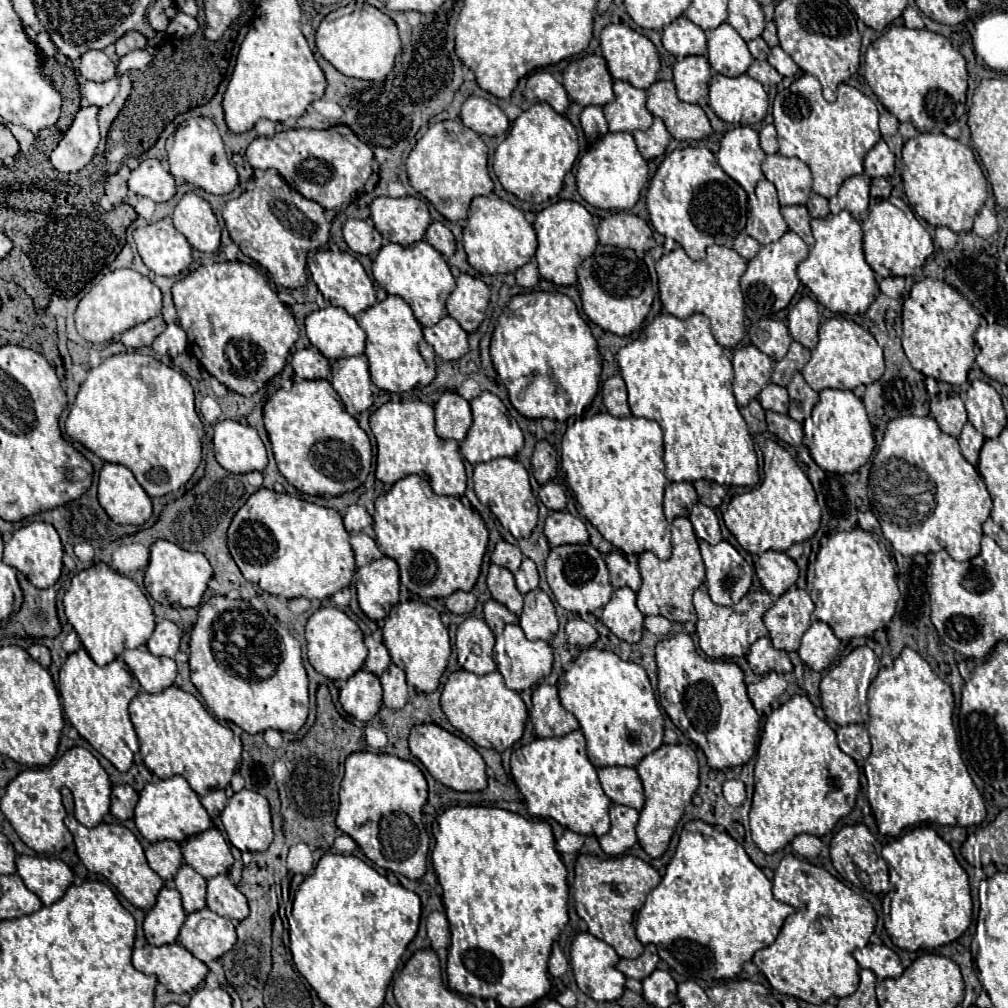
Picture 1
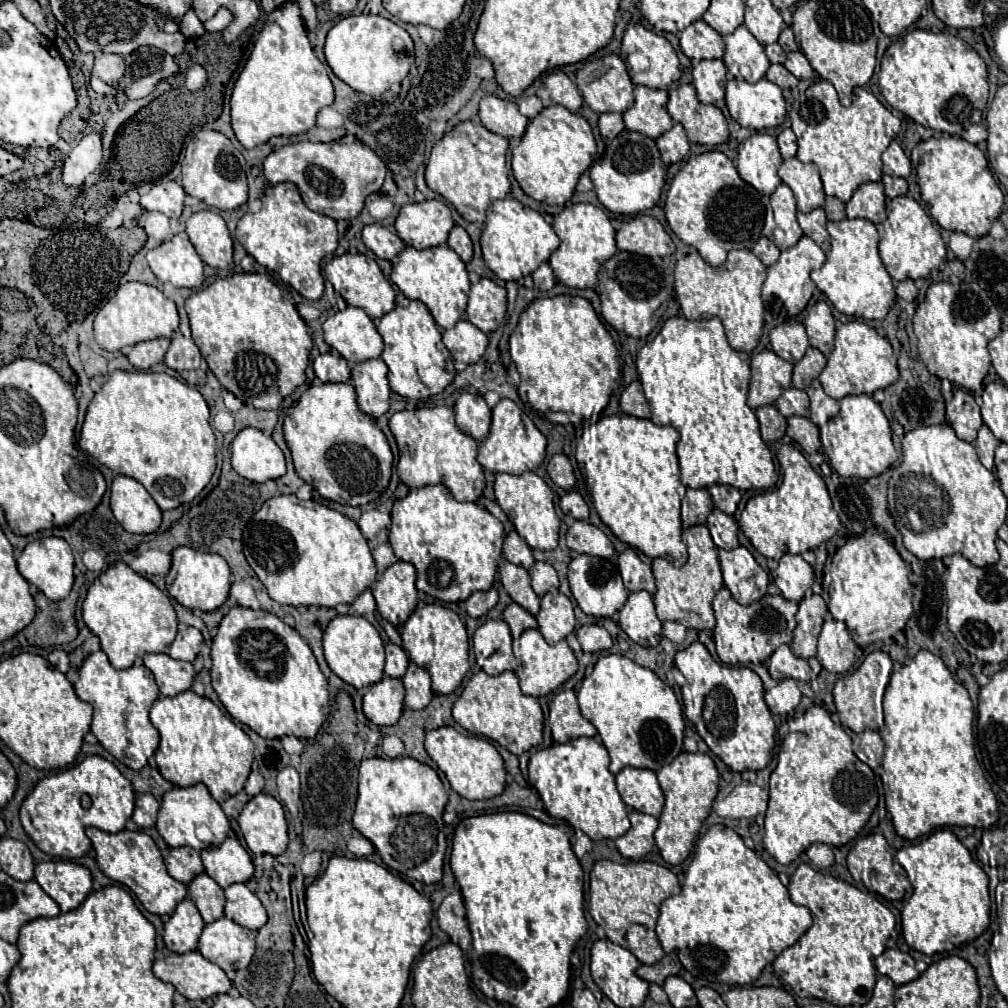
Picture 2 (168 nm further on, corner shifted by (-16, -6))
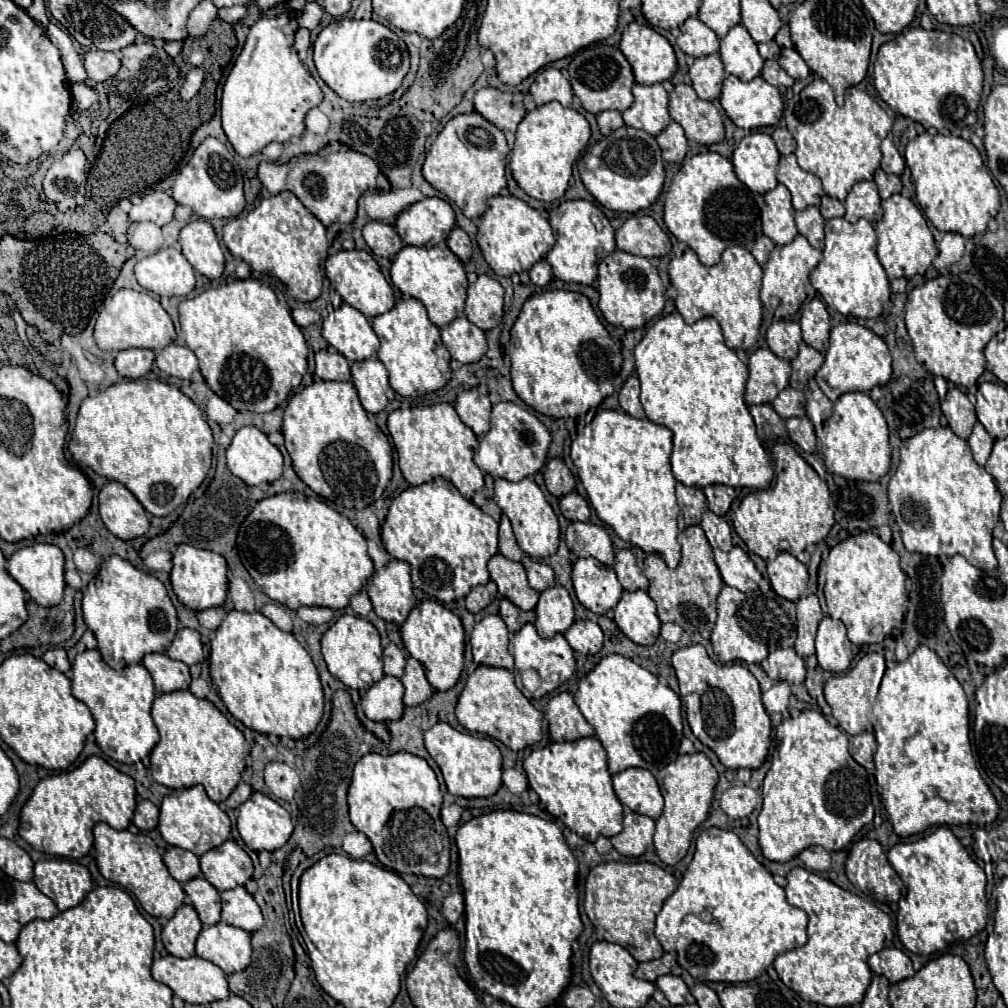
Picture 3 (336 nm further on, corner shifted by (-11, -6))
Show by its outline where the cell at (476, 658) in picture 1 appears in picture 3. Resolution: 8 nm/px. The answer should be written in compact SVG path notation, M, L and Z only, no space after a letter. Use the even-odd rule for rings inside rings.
M485 616L471 632L473 660L485 666L499 666L513 670L513 656L507 650L509 632L501 616Z

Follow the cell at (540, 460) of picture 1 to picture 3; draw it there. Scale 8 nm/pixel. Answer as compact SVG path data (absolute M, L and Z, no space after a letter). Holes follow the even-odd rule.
M553 458L547 462L543 470L543 478L545 478L547 490L557 498L575 490L575 476L571 474L571 470L565 466L561 458Z

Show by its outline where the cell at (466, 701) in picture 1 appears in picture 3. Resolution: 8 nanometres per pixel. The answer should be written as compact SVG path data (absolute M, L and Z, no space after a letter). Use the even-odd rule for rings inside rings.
M479 666L465 682L455 708L457 720L469 730L503 742L511 750L523 750L541 740L543 714L515 686L515 674L505 668Z

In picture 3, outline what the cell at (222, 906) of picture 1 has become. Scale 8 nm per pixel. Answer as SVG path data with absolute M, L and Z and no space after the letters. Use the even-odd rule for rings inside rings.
M243 886L221 892L221 900L223 900L221 918L227 924L237 926L245 932L255 932L263 926L261 908L257 906L253 896Z

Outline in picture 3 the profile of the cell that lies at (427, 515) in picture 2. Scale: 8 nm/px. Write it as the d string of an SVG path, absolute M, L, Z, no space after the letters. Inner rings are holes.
M443 478L403 490L389 506L381 526L385 550L411 564L411 580L425 594L451 602L467 596L473 586L487 584L487 562L497 554L497 522Z

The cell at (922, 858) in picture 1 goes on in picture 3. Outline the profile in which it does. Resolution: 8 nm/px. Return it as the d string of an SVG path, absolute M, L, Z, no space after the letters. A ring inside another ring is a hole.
M939 826L929 836L907 842L907 844L895 844L889 850L889 862L893 870L901 876L907 896L898 902L897 909L897 936L903 946L915 954L933 954L943 950L945 944L953 944L957 940L969 940L977 932L981 932L987 924L987 898L986 898L986 875L983 868L979 868L967 854L967 850L961 846L961 842L955 838L955 834Z

